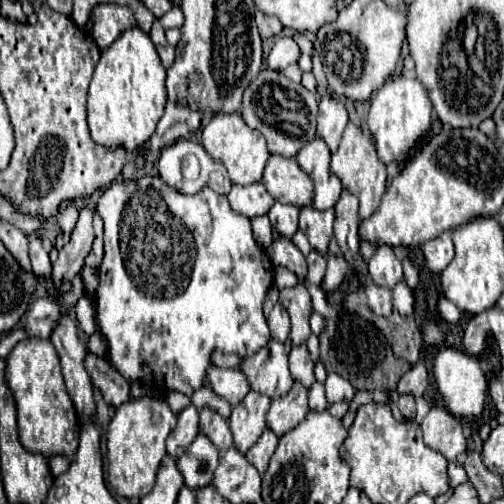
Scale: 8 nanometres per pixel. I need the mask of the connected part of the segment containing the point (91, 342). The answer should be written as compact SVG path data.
M98 331L88 337L88 351L90 351L90 353L96 353L96 355L100 355L100 357L106 353L106 345L104 345L104 341L102 341L102 337L100 337Z

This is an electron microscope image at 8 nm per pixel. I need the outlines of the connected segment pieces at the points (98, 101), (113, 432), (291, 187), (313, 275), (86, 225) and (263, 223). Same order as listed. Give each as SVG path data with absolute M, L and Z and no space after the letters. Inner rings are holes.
M138 25L126 29L112 45L102 49L88 87L88 127L96 143L134 151L156 129L166 107L166 69L150 35Z
M140 397L122 403L112 417L106 435L108 435L108 481L120 497L142 497L152 489L156 481L156 469L166 455L166 437L176 427L176 415L170 405L162 399ZM152 415L160 415L160 421L154 423Z
M270 155L262 183L268 193L280 203L290 203L296 207L312 203L312 181L300 169L296 159Z
M310 251L310 255L306 257L308 261L308 281L312 285L320 285L322 283L322 277L326 273L326 257L318 251Z
M90 205L80 209L80 217L78 217L78 223L76 223L72 235L70 235L70 241L68 241L68 245L64 245L60 249L58 261L54 263L52 279L72 281L72 277L76 273L80 273L80 269L84 265L84 257L90 253L92 241L94 241L92 217L94 217L94 209Z
M260 215L252 219L252 231L254 231L254 239L260 247L268 247L270 245L270 221L268 215Z

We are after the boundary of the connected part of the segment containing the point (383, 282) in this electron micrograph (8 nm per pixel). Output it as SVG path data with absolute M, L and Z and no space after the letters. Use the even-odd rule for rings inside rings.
M380 245L368 261L368 273L376 285L392 289L398 281L402 281L402 263L394 255L392 247Z

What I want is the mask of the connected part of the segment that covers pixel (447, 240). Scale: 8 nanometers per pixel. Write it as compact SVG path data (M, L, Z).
M444 231L442 235L438 235L432 241L426 241L422 245L422 253L424 253L424 261L426 267L432 273L442 273L448 263L454 257L454 245L452 245L452 231Z

